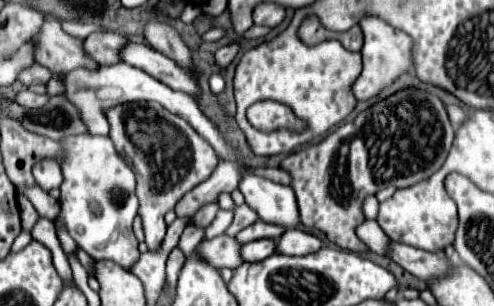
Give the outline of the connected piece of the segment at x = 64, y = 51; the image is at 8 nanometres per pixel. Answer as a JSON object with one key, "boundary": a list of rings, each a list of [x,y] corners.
{"boundary":[[[46,20],[40,34],[42,36],[38,36],[36,60],[38,64],[46,66],[56,78],[64,78],[68,72],[80,66],[88,70],[100,68],[94,60],[90,60],[90,56],[86,56],[86,50],[82,50],[84,40],[66,34],[60,22]]]}

